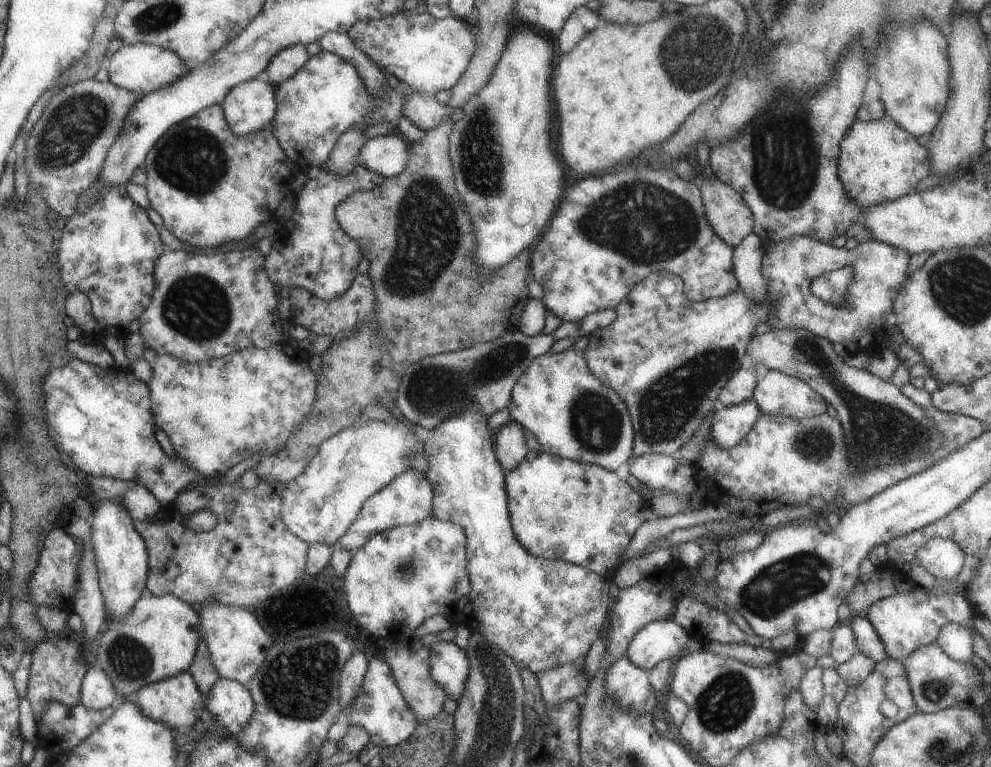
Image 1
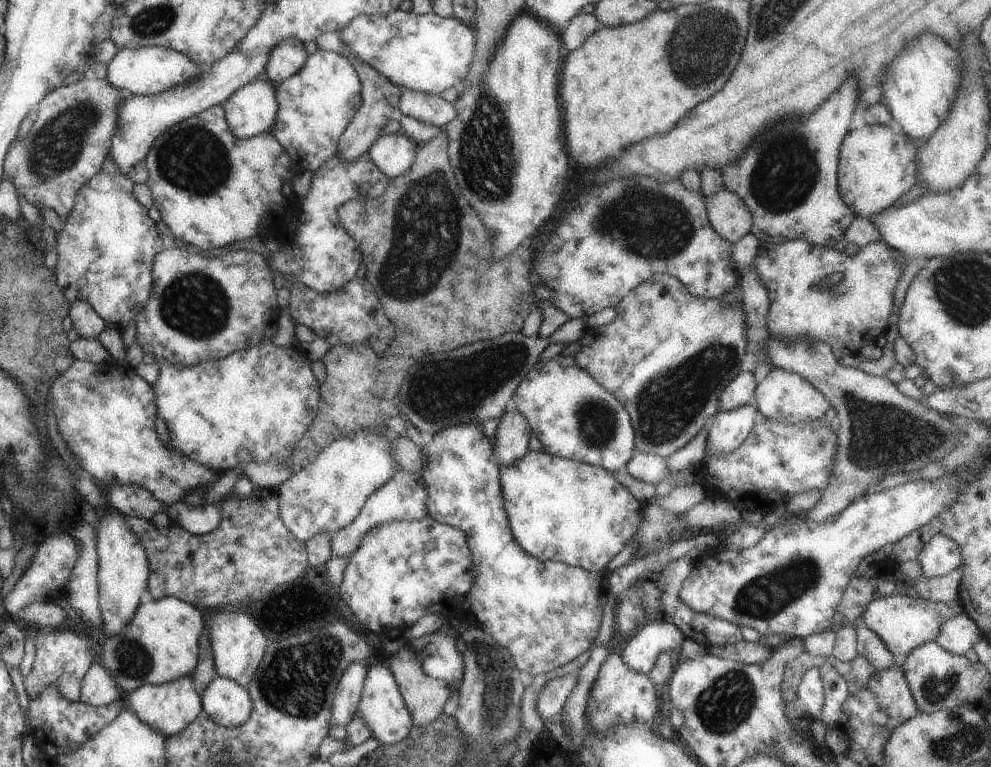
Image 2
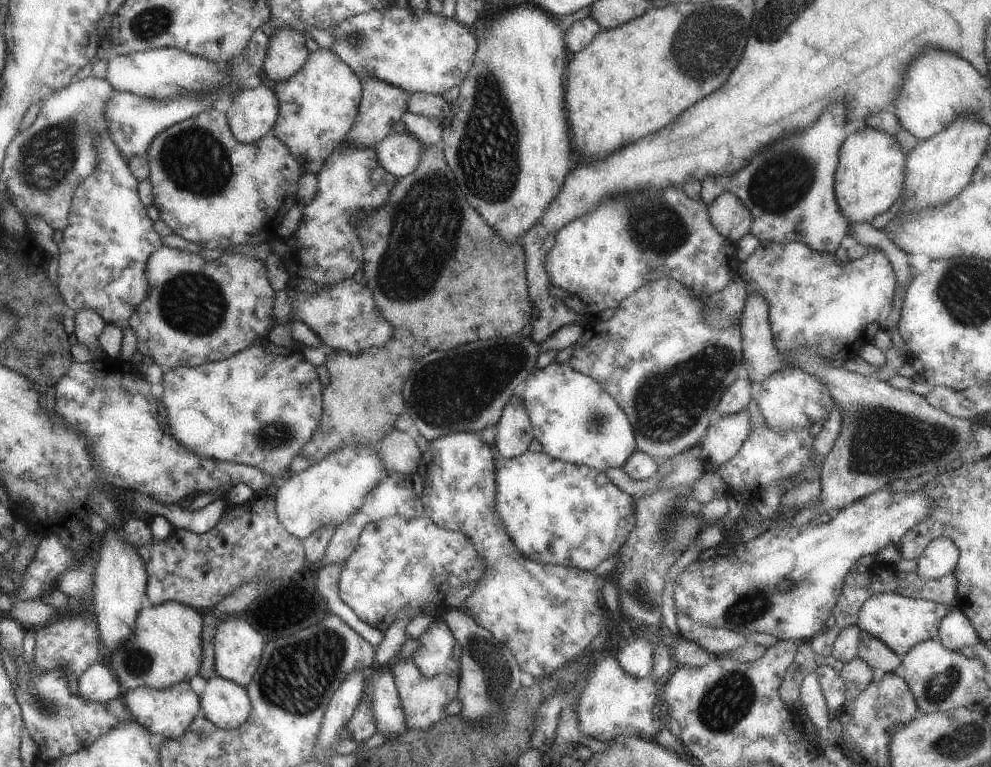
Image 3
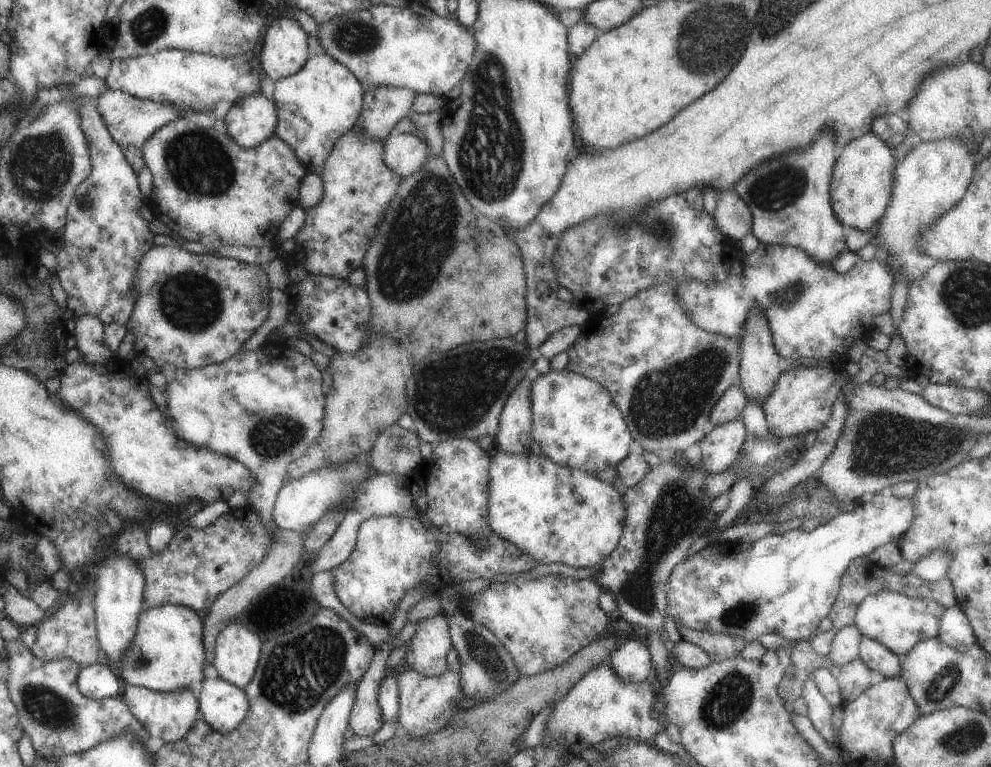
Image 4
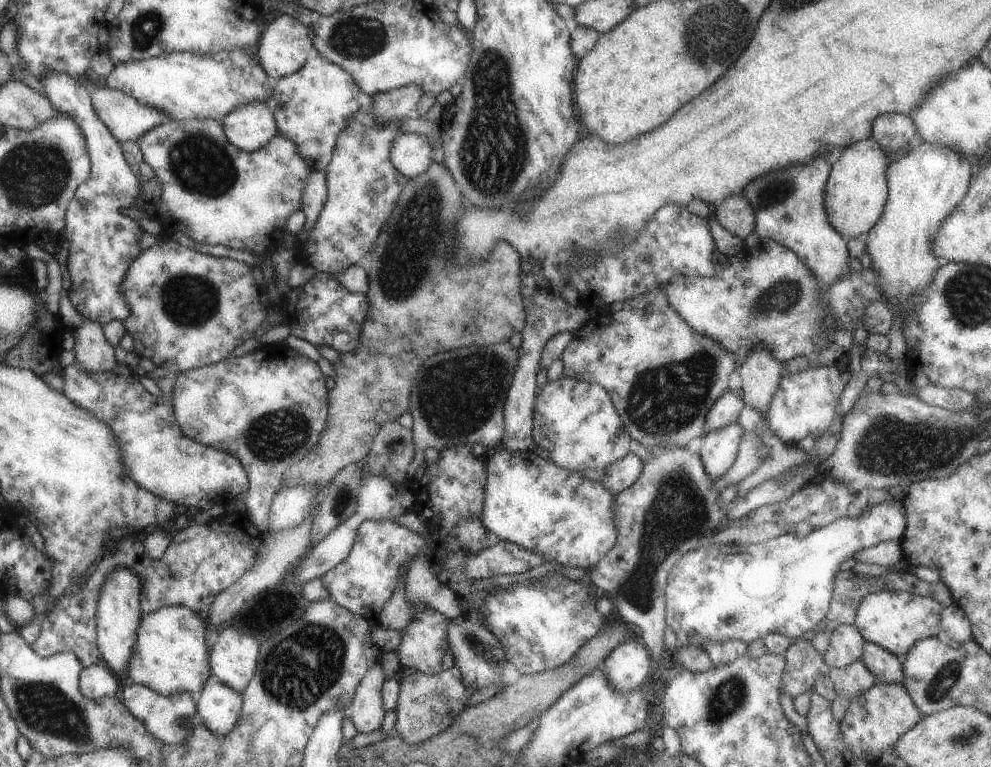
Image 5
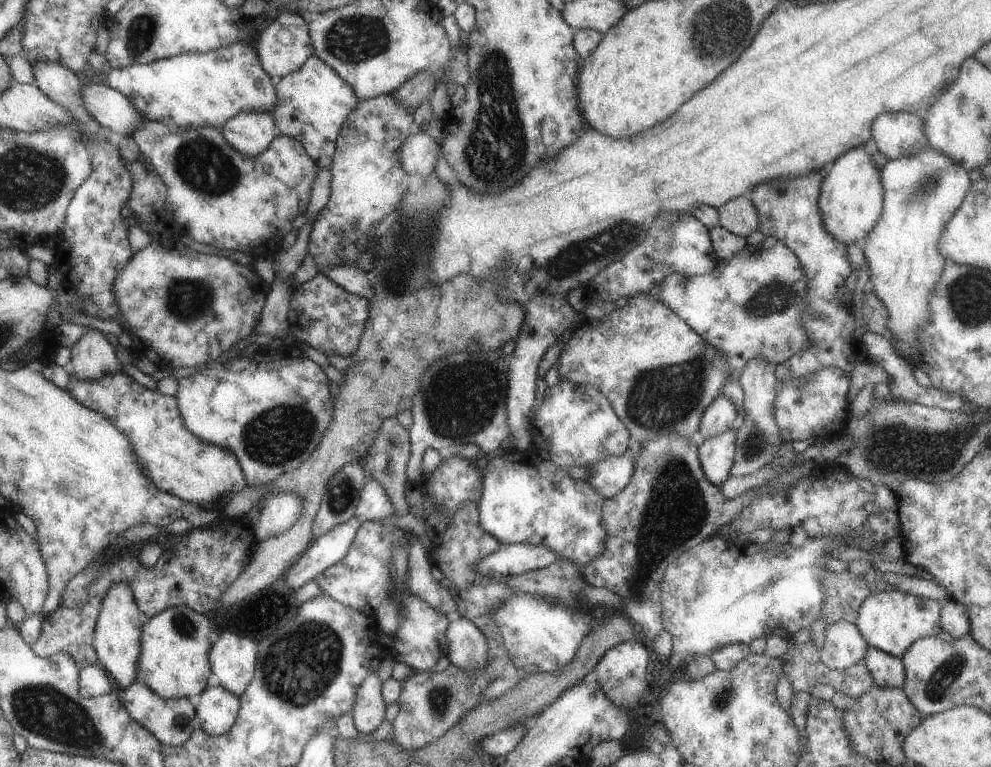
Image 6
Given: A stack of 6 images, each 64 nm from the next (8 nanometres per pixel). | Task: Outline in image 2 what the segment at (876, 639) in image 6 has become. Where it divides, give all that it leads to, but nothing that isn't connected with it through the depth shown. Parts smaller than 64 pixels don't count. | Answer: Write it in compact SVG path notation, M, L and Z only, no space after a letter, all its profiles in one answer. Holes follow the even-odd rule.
M888 595L868 603L859 619L880 639L886 650L898 660L917 646L934 641L943 622L963 612L957 599L931 601L917 596Z

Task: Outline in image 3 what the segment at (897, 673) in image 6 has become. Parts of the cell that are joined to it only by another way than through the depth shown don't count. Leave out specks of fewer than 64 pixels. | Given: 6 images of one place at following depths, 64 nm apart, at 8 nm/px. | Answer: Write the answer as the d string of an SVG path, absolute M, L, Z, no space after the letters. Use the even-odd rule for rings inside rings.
M861 630L859 631L857 657L878 675L891 674L901 664L900 657L893 654L877 638L873 638Z

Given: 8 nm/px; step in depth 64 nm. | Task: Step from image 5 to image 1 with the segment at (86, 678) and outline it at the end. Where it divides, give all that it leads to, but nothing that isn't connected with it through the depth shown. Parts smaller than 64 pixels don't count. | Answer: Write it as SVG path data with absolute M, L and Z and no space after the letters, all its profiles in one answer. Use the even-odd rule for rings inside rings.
M90 668L81 680L78 704L86 710L99 711L118 702L118 695L101 670Z

